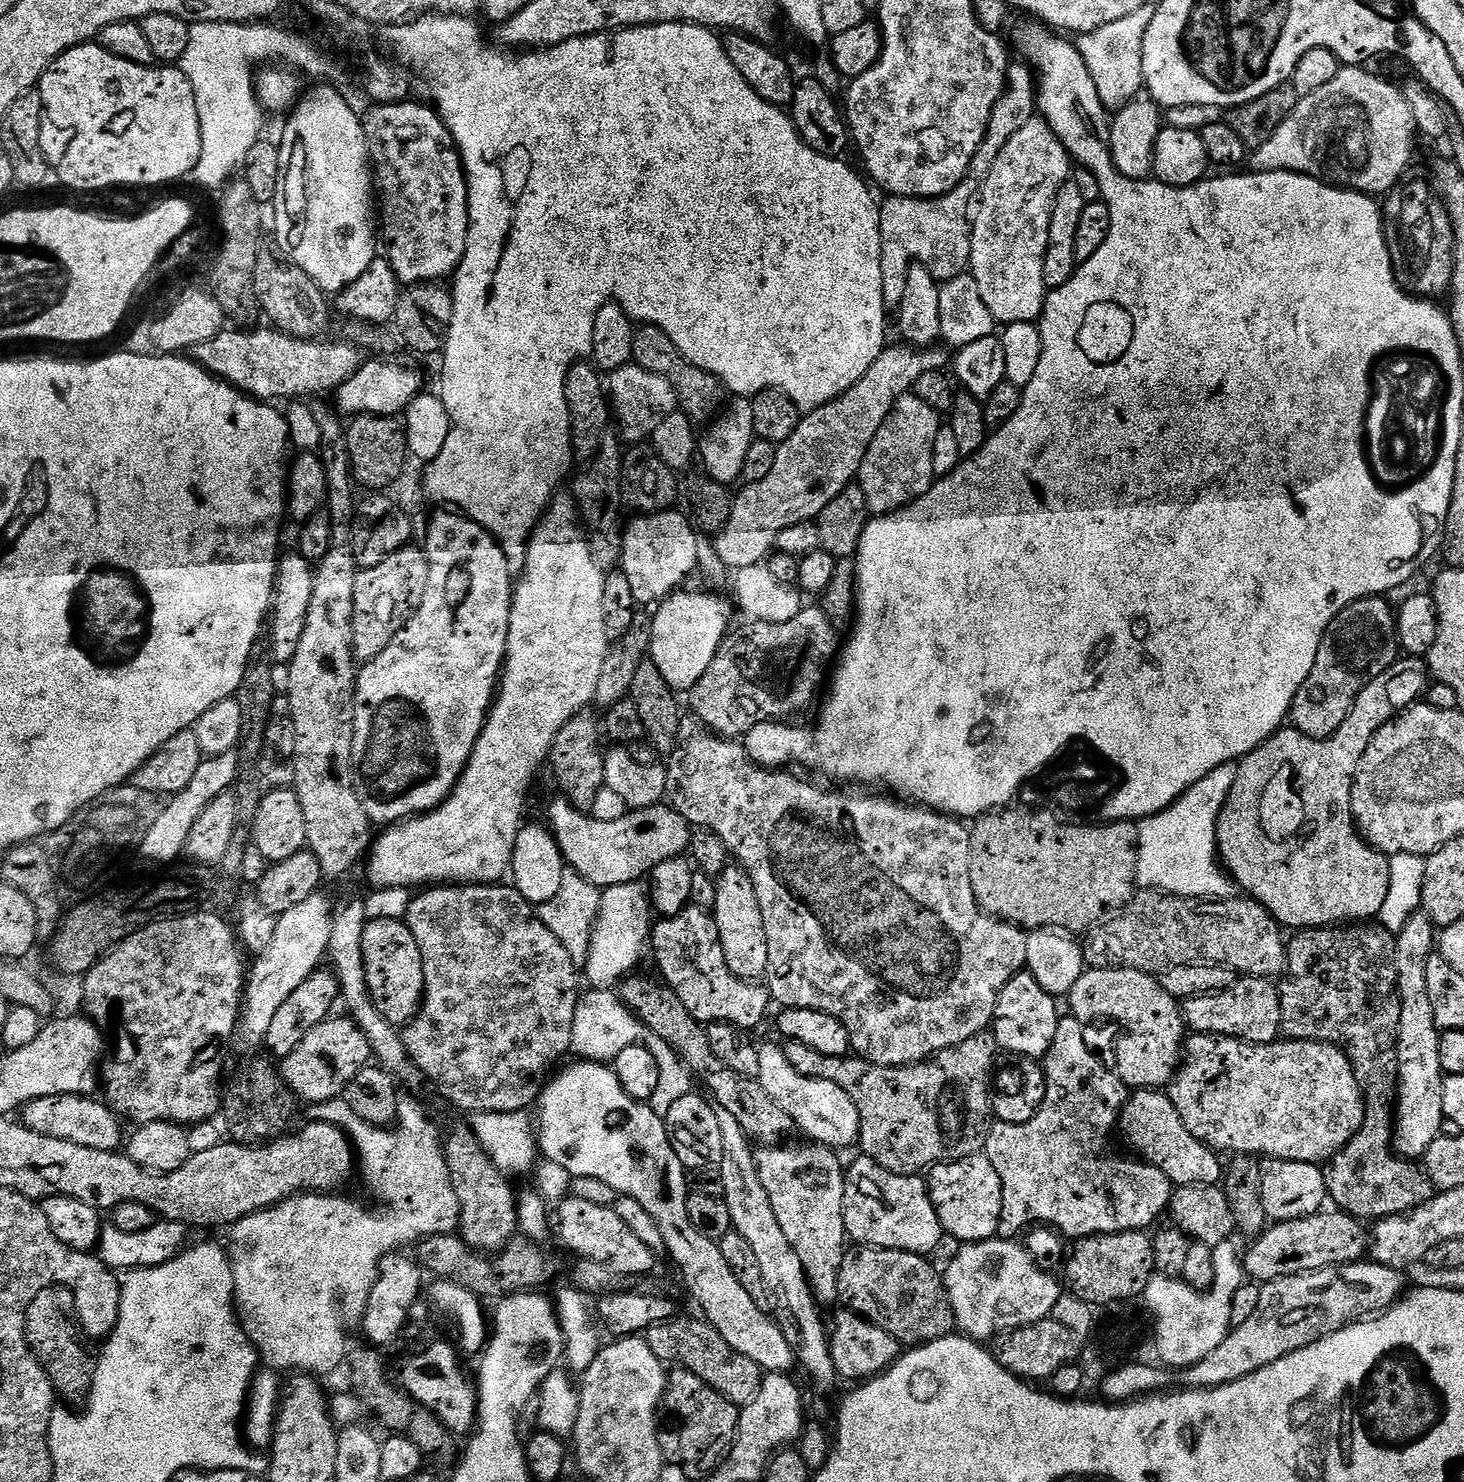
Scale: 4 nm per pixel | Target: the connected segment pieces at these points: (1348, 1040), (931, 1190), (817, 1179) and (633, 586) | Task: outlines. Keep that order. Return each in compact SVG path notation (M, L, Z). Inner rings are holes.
M1333 926L1331 928L1305 928L1297 931L1293 940L1287 941L1287 971L1286 975L1279 981L1280 1001L1282 1002L1282 1032L1285 1037L1294 1040L1321 1040L1323 1044L1334 1044L1343 1049L1347 1054L1347 1060L1355 1072L1355 1078L1359 1083L1360 1091L1364 1095L1364 1124L1359 1134L1350 1138L1350 1142L1334 1158L1323 1165L1324 1181L1328 1191L1328 1200L1331 1201L1339 1211L1356 1217L1361 1222L1377 1222L1388 1216L1403 1216L1411 1213L1416 1208L1428 1202L1434 1195L1432 1179L1419 1163L1413 1162L1394 1151L1394 1108L1393 1104L1398 1095L1398 1054L1397 1038L1400 1030L1400 993L1396 991L1398 986L1398 970L1396 969L1396 938L1389 929L1383 926L1368 928L1372 926Z
M977 1154L951 1164L937 1164L927 1173L928 1193L941 1220L943 1231L960 1240L961 1245L981 1244L999 1233L1002 1218L1002 1178L988 1161L987 1155Z
M803 1142L804 1144L788 1144L785 1148L776 1148L780 1146L764 1146L764 1149L755 1153L755 1159L757 1164L758 1174L761 1176L762 1184L766 1188L770 1198L770 1206L774 1210L774 1215L778 1218L778 1223L782 1226L782 1231L786 1234L786 1239L790 1242L790 1246L793 1247L794 1253L798 1254L798 1258L801 1259L804 1272L808 1277L808 1287L812 1289L812 1293L815 1296L815 1300L818 1305L825 1306L825 1304L837 1303L837 1290L838 1290L838 1274L839 1267L842 1266L846 1257L846 1249L844 1250L844 1244L846 1245L846 1233L844 1230L844 1177L846 1175L845 1169L840 1168L840 1160L833 1149L827 1148L825 1144L817 1144L815 1142Z
M676 508L665 512L637 515L629 519L626 528L638 536L623 535L620 570L629 579L630 590L639 605L657 603L667 599L690 574L697 569L697 543L699 536L695 525Z

